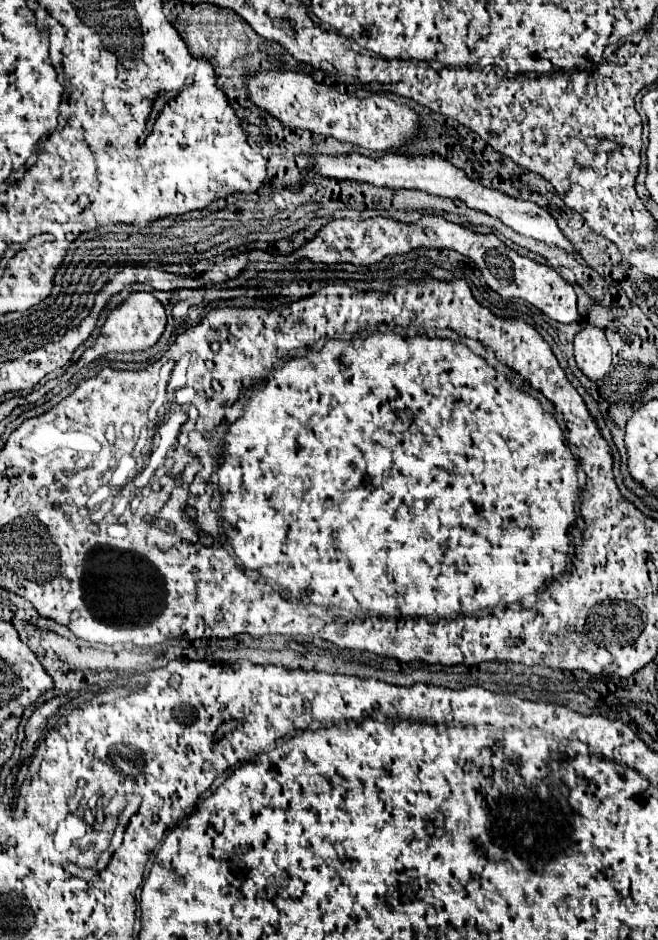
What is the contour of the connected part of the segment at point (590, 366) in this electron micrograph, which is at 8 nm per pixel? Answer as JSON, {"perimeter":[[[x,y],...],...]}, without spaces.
{"perimeter":[[[586,325],[576,337],[574,337],[574,357],[578,369],[588,379],[602,379],[610,371],[610,345],[606,341],[606,335],[602,329]]]}

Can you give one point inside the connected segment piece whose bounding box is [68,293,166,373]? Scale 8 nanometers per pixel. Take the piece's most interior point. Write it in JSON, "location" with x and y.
{"location":[136,325]}

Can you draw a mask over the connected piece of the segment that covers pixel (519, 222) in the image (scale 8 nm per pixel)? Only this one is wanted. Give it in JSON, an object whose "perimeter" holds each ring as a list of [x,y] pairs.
{"perimeter":[[[354,153],[354,155],[346,155],[346,157],[318,155],[316,161],[318,161],[316,167],[314,167],[316,173],[322,173],[322,175],[328,175],[328,177],[334,177],[334,179],[352,179],[352,181],[362,181],[362,183],[370,183],[370,185],[390,187],[390,189],[418,189],[418,191],[426,191],[430,195],[460,199],[470,209],[476,209],[476,211],[482,211],[486,215],[498,217],[504,225],[512,227],[516,233],[522,233],[522,235],[532,237],[536,241],[544,241],[548,245],[556,245],[556,247],[572,253],[582,263],[582,257],[574,253],[574,247],[562,235],[562,231],[558,229],[554,217],[546,209],[538,207],[532,201],[520,201],[520,199],[508,197],[508,195],[504,195],[500,191],[486,189],[478,181],[470,181],[462,169],[454,167],[452,163],[442,159],[440,155],[404,157],[404,155],[396,155],[394,153],[394,155],[384,155],[382,159],[370,159],[370,157]]]}

